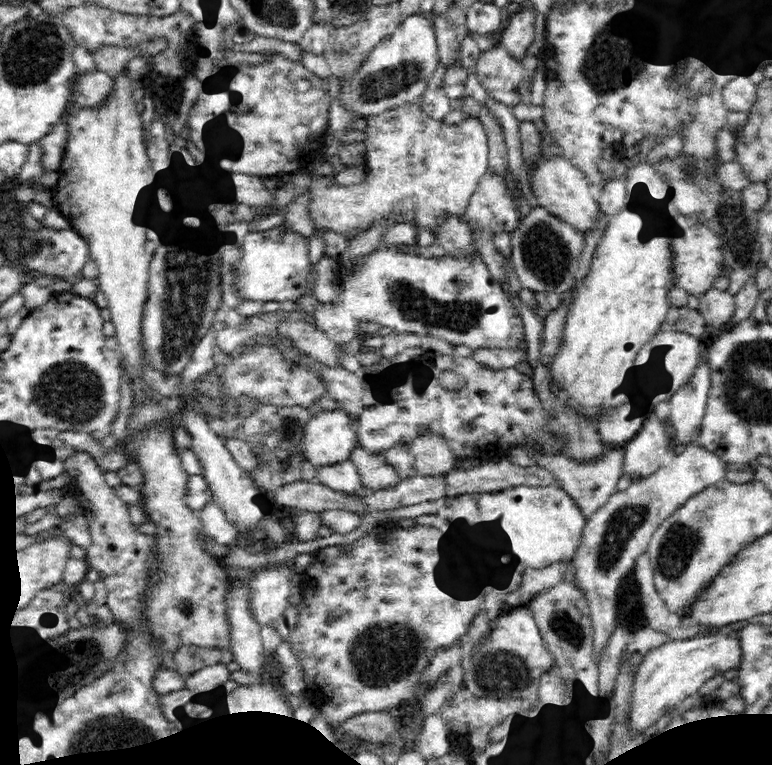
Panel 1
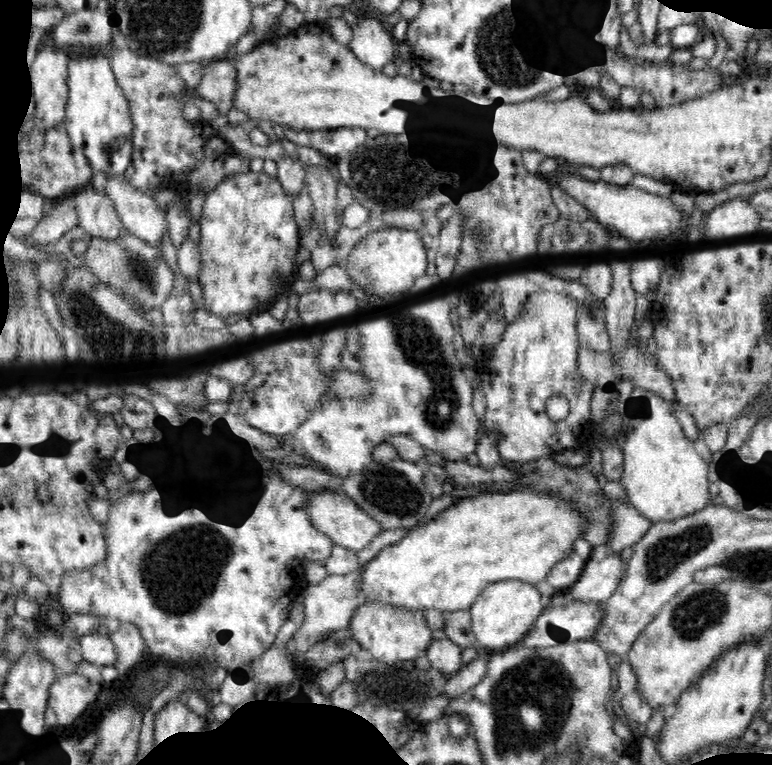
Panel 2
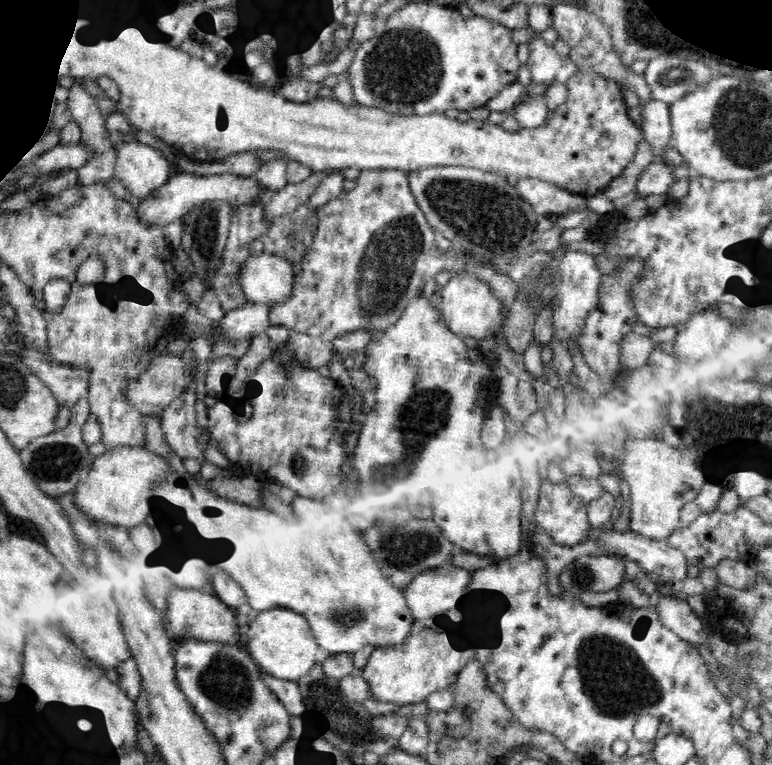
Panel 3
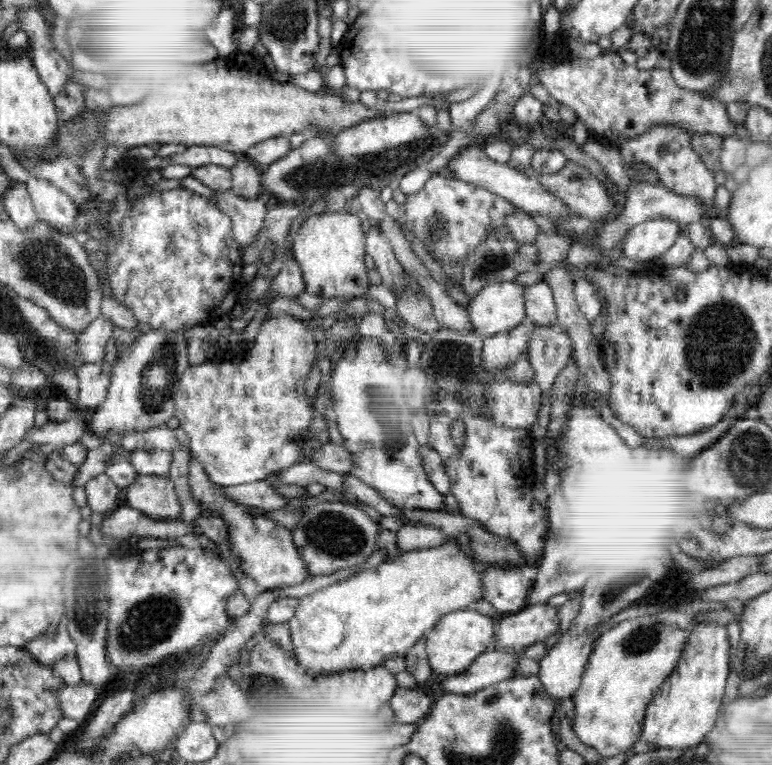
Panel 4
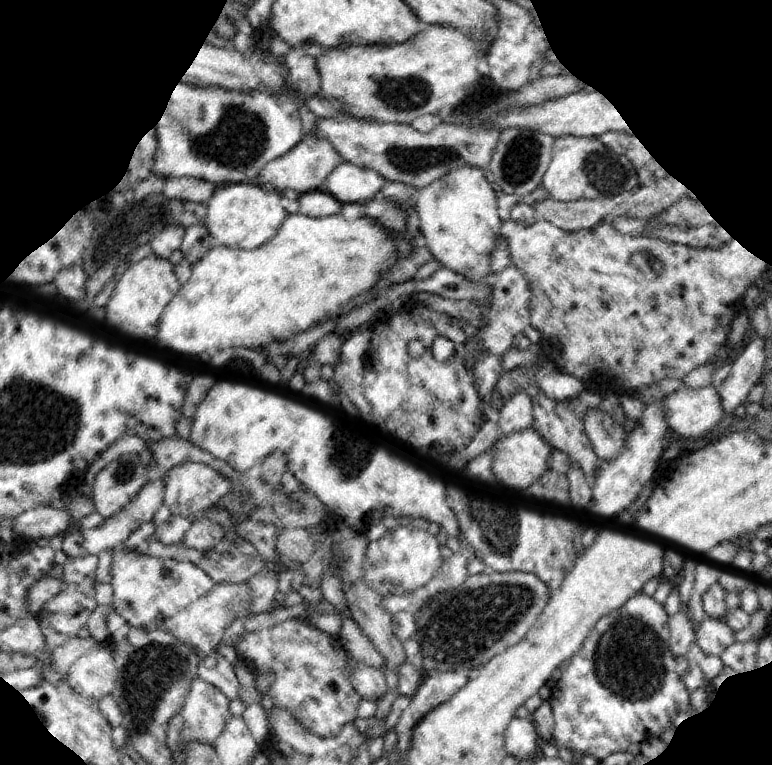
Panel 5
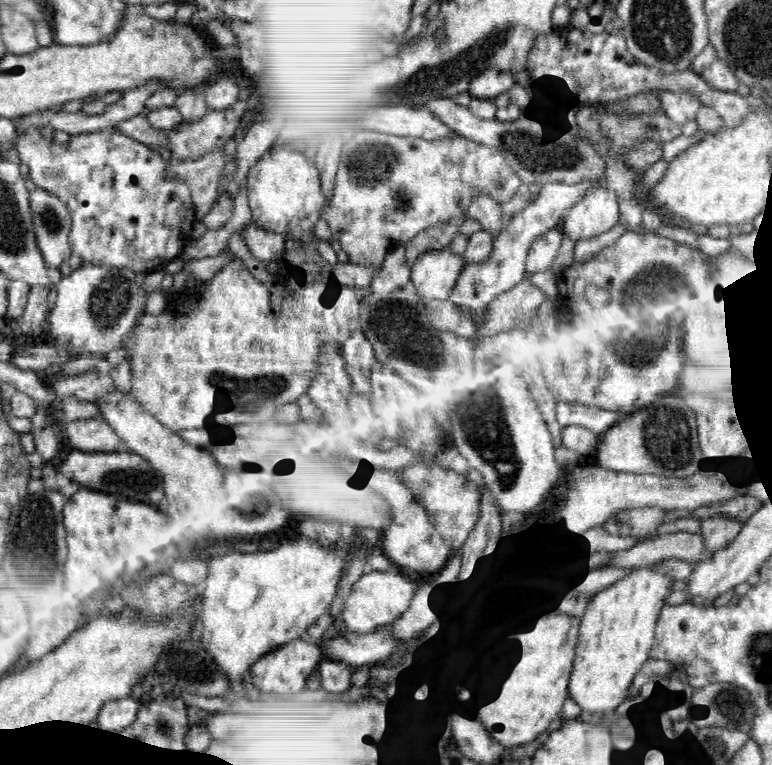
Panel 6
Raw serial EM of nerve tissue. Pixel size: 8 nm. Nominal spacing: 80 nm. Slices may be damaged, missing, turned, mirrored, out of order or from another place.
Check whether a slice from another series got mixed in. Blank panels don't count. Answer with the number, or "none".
none

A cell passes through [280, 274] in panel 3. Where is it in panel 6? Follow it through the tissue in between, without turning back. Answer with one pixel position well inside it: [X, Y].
[434, 274]

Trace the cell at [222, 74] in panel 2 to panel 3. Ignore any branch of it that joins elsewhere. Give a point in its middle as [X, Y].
[657, 179]

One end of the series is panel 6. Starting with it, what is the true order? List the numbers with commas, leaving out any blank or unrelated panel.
6, 4, 1, 2, 5, 3

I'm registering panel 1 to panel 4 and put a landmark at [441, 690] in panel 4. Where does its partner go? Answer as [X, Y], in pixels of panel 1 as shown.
[710, 344]

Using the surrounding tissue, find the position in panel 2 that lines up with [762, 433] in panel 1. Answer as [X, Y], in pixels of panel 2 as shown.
[580, 705]

